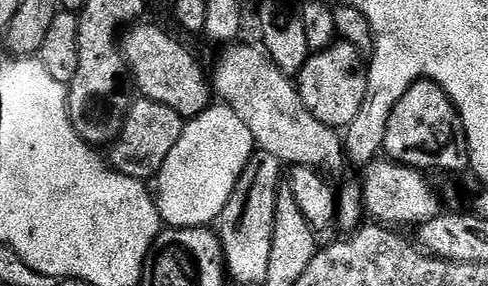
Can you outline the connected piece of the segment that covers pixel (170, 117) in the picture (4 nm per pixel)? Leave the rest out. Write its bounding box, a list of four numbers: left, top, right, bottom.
[107,98,186,182]

